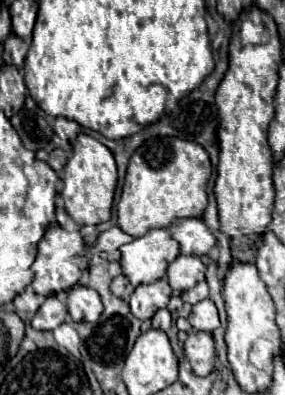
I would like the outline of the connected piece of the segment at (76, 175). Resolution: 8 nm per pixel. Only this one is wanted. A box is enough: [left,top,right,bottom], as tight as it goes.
[62,133,118,225]

